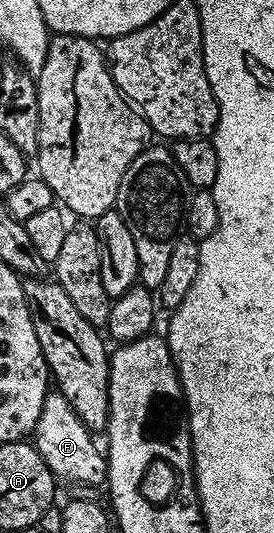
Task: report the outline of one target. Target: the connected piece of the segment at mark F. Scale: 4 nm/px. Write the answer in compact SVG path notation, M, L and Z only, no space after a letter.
M46 405L41 410L41 421L35 432L35 446L51 473L61 481L86 483L89 487L104 488L107 483L109 465L103 451L97 448L94 432L86 427L72 406L53 407Z

